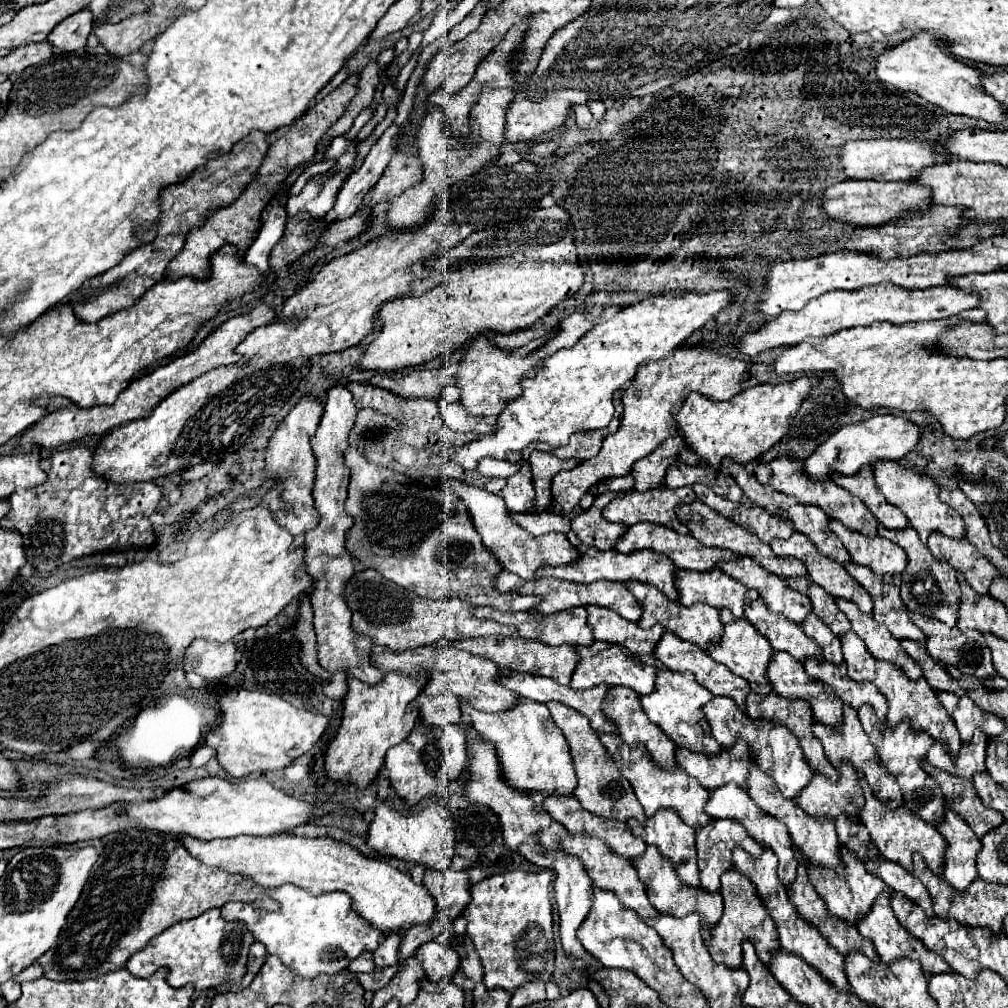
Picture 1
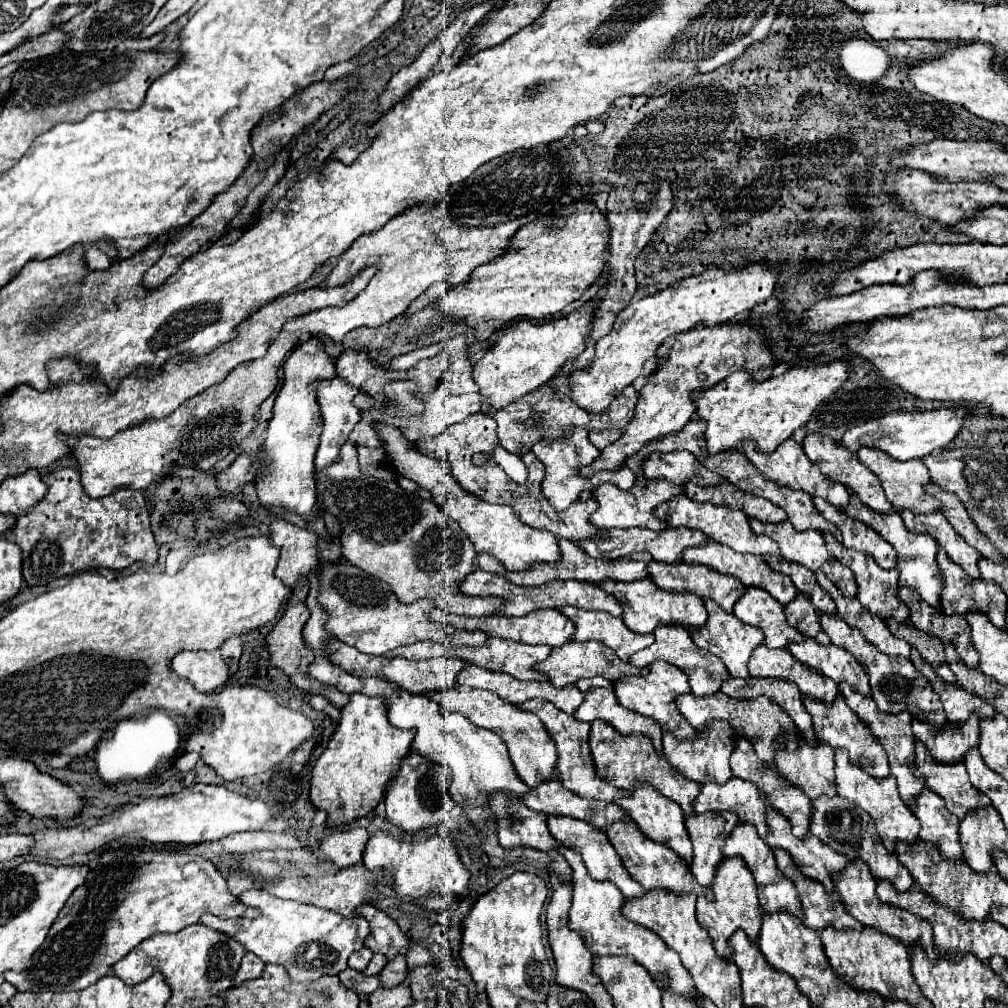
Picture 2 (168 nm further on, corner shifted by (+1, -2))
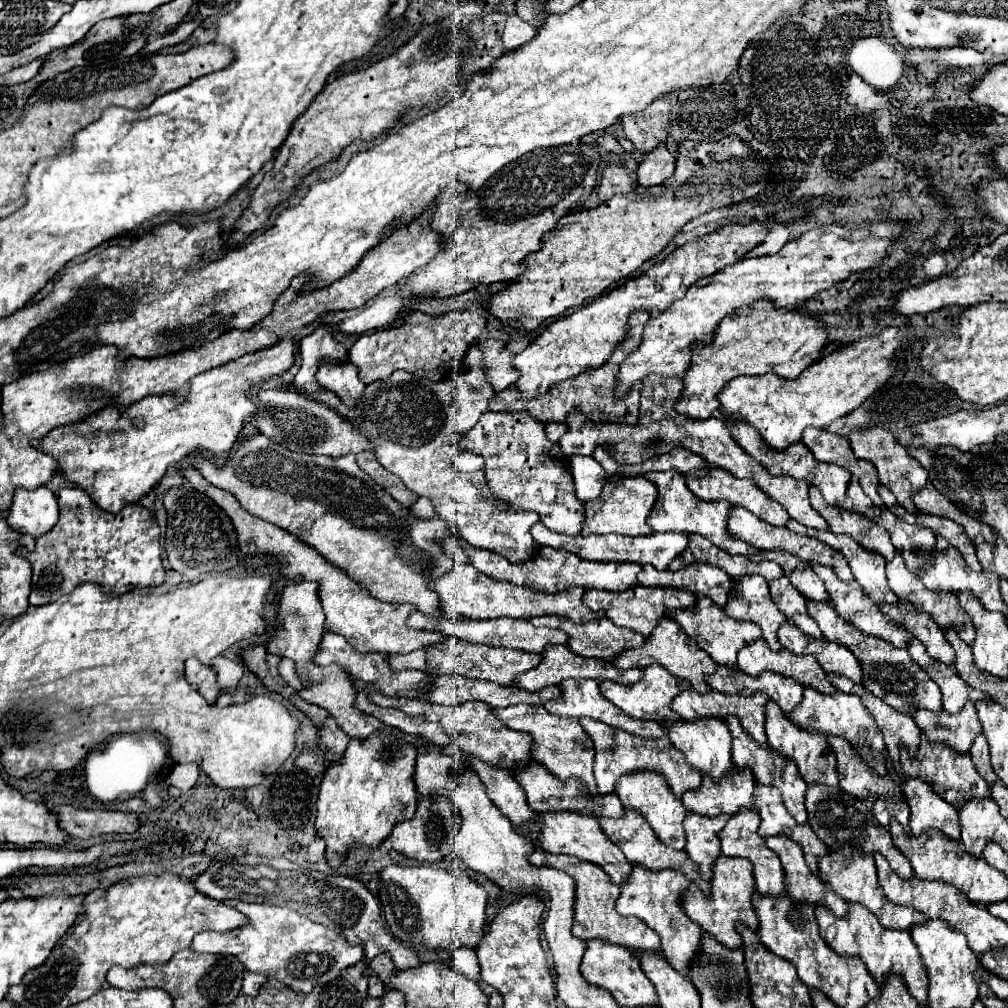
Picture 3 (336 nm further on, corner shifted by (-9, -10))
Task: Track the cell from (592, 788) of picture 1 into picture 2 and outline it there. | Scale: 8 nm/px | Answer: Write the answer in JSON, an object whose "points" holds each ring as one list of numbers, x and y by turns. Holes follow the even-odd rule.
{"points":[[528,699,528,701,520,703,518,709,534,713,544,723,546,731,550,733,552,741,556,743,556,751,558,751,556,769,558,769,558,775,560,775,560,781,564,783,564,787,568,787,576,795,598,799,598,801,606,801,606,803,610,803,610,801,626,795,626,791,622,791,618,787,610,787,602,779,598,779,598,775,594,771,594,765,592,765,590,747,588,747,588,729,590,729,590,723,576,721,572,715,566,715,564,711,558,711,552,703,546,703,542,699]]}

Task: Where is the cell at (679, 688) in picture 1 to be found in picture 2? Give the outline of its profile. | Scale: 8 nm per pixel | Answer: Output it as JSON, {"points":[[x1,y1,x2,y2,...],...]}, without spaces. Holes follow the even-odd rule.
{"points":[[652,661,648,665,650,673,646,677,624,677,620,681,614,681,614,693,616,699,622,707,636,711,644,717,652,717,656,719,660,725,668,725,668,731,672,731,674,735,678,735,680,739,688,739,690,735,694,735,694,729,690,727,690,723,686,723,686,719,682,717,682,713,678,711,674,699,682,693,690,693,690,685,688,679,682,671,678,671,678,667,666,663,666,661]]}

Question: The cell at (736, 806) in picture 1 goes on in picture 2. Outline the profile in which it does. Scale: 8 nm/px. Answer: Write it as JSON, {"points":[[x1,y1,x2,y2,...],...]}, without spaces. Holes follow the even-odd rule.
{"points":[[730,777,728,783,704,783,702,791,694,799,694,811,732,811,742,821,752,823,758,829,758,835,766,831,766,803,758,787,740,777]]}

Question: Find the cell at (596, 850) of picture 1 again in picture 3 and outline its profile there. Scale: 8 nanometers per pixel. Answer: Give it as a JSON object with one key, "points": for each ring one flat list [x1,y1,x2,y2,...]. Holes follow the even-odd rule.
{"points":[[560,811,560,813,542,813,538,815,538,819,544,823,542,833,538,837,540,847,548,853,566,853,566,855,574,855,582,861,590,861,594,865,600,865,606,875,612,879,612,883,626,883,632,869,628,859,624,857,624,853,604,835,598,819,588,817,588,815,580,815,580,813,568,813,568,811]]}

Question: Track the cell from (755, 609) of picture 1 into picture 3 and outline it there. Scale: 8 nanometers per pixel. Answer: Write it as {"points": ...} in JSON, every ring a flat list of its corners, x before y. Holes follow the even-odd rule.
{"points":[[742,577,734,581,734,591,724,607,726,615,736,621,754,621,762,629,762,637,768,641,772,651,780,651,780,639,776,639,776,631,788,623,786,615,776,607,770,597,768,583,756,577]]}

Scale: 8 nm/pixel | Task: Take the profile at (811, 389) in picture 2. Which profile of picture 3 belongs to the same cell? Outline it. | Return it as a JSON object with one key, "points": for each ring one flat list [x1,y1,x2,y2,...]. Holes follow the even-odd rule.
{"points":[[888,327,876,337,864,337,854,345,812,363,794,381,780,379,774,373,766,373,764,377,736,377,728,387,724,387,724,391,720,391,720,395,716,395,720,411,726,421,750,423,768,447,784,451,788,445,802,439,806,427,822,429,864,403,894,375,894,355,908,343,914,343,914,333,910,329,900,331,896,327]]}

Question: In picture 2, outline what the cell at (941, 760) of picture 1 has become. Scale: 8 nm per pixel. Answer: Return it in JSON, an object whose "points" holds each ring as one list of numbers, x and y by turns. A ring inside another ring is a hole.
{"points":[[972,713,960,725,946,723,942,727,922,723,918,721,918,717,914,717,912,729,934,759,938,759,940,763,954,763,960,761,966,755,966,751,978,745,978,723,980,721,976,713]]}

